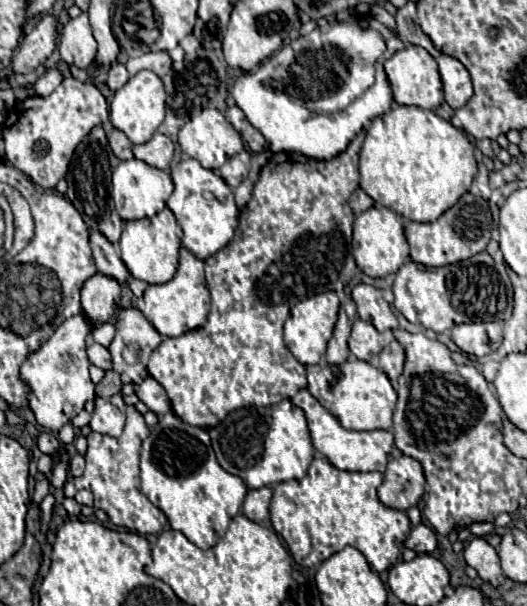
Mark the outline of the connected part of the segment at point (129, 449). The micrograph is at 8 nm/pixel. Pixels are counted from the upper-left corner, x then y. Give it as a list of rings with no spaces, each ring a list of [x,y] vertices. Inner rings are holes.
[[[126,408],[126,426],[120,438],[112,438],[106,434],[88,434],[88,450],[86,450],[86,470],[80,477],[68,476],[63,487],[64,495],[73,498],[78,490],[90,490],[94,494],[94,508],[102,508],[112,524],[124,526],[138,534],[158,534],[166,528],[166,514],[154,506],[140,490],[140,446],[148,436],[148,424],[144,416],[134,408]]]

